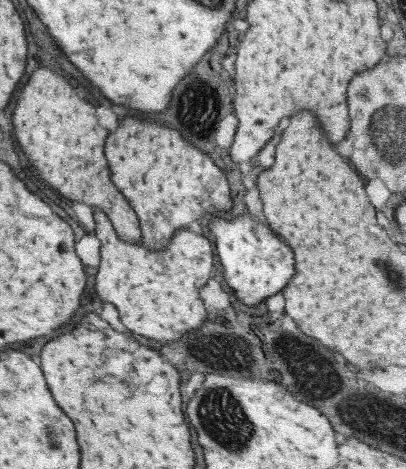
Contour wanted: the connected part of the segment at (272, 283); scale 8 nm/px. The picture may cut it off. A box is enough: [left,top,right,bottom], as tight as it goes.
[210,210,295,306]

